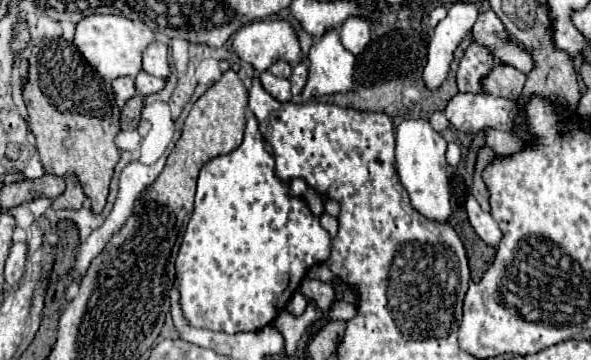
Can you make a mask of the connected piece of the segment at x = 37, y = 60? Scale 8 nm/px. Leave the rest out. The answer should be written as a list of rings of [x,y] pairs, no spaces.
[[[54,38],[42,40],[42,50],[32,50],[30,76],[22,98],[30,114],[30,130],[36,136],[36,150],[46,174],[74,174],[90,200],[92,212],[100,214],[106,206],[114,166],[120,160],[120,150],[114,142],[120,132],[120,108],[114,104],[112,86],[98,76],[74,44],[64,38]]]

